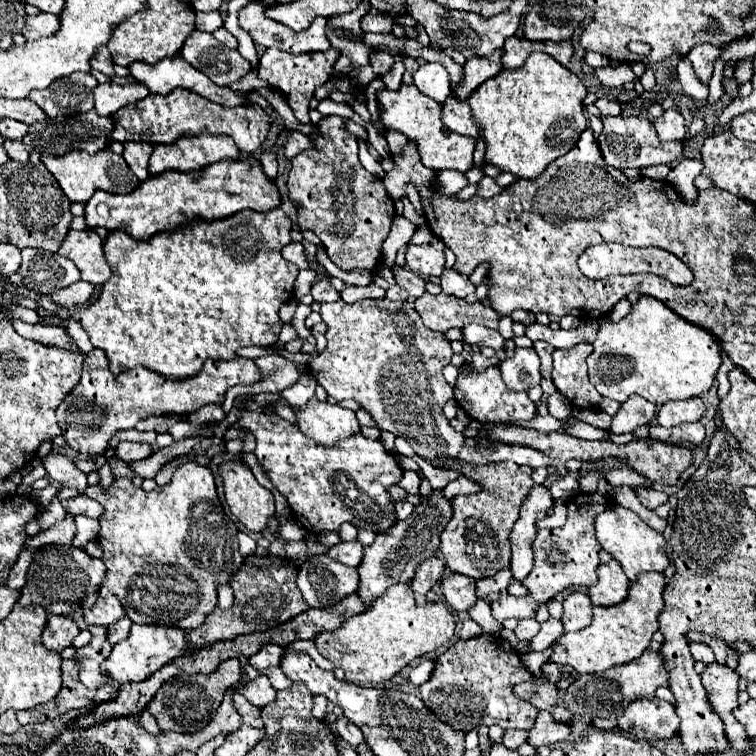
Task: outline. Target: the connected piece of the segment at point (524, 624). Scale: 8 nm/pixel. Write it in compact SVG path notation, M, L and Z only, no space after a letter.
M521 619L521 621L519 621L519 625L517 625L517 629L515 629L515 635L517 635L517 641L519 641L517 651L519 651L521 655L525 655L525 653L531 651L531 649L529 649L529 643L531 643L531 639L537 635L537 631L539 631L539 623L537 623L535 619Z

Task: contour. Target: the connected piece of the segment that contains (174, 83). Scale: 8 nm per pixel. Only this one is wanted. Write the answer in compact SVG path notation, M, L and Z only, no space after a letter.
M181 53L173 55L173 57L165 57L163 61L159 61L157 65L145 65L141 61L137 63L131 63L129 65L129 75L139 81L139 83L145 83L149 87L151 93L159 93L159 95L165 95L165 93L171 93L175 87L183 87L183 89L189 89L201 97L205 97L207 101L213 101L217 105L223 105L223 107L233 107L233 105L245 105L245 95L247 93L241 93L241 91L231 91L229 87L219 87L215 85L207 75L203 75L201 71L193 69Z

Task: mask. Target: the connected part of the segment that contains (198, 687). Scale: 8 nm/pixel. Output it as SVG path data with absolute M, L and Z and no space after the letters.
M225 659L215 673L211 675L189 675L189 673L179 673L177 677L165 681L161 685L161 689L155 693L155 697L149 701L149 705L145 709L149 709L149 713L155 717L157 725L163 731L181 731L181 733L193 733L203 729L213 713L217 711L219 703L223 701L225 689L231 685L237 685L241 679L239 673L239 659Z

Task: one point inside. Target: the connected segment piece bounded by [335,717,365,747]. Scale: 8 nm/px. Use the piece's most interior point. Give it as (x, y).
(351, 733)

